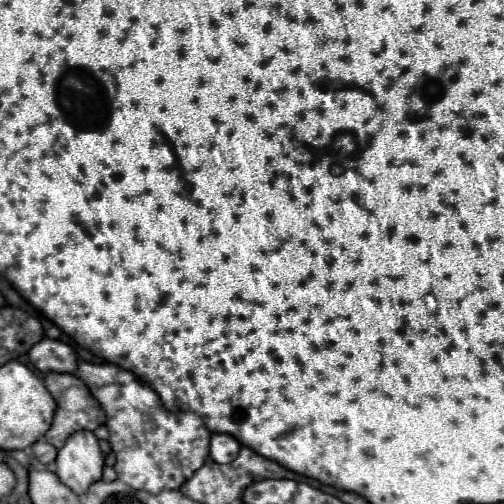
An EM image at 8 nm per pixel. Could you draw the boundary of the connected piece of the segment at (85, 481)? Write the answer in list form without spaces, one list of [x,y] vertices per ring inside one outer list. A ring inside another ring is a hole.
[[[83,430],[67,438],[65,446],[57,454],[59,480],[75,494],[85,494],[91,482],[103,480],[105,456],[99,448],[99,440],[93,432]]]

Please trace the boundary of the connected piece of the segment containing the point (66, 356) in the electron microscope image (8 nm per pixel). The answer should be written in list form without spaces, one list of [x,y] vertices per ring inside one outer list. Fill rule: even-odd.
[[[43,338],[29,350],[29,358],[33,366],[41,372],[69,372],[73,374],[77,368],[75,352],[69,344],[61,340]]]

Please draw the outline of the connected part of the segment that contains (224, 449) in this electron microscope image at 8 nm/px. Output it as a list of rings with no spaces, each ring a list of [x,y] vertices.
[[[213,434],[211,436],[211,458],[219,464],[229,464],[237,458],[241,444],[229,434]]]

